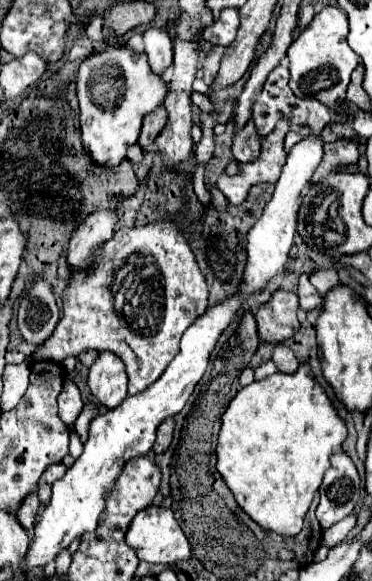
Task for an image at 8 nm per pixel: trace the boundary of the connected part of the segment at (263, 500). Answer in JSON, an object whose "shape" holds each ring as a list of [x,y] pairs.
{"shape":[[[302,363],[292,375],[274,373],[236,393],[226,413],[222,415],[222,427],[216,447],[218,471],[240,507],[258,525],[280,535],[298,535],[302,531],[302,521],[312,503],[312,497],[330,467],[330,455],[340,449],[346,437],[348,429],[344,419],[334,409],[322,385],[316,383],[310,365]]]}

